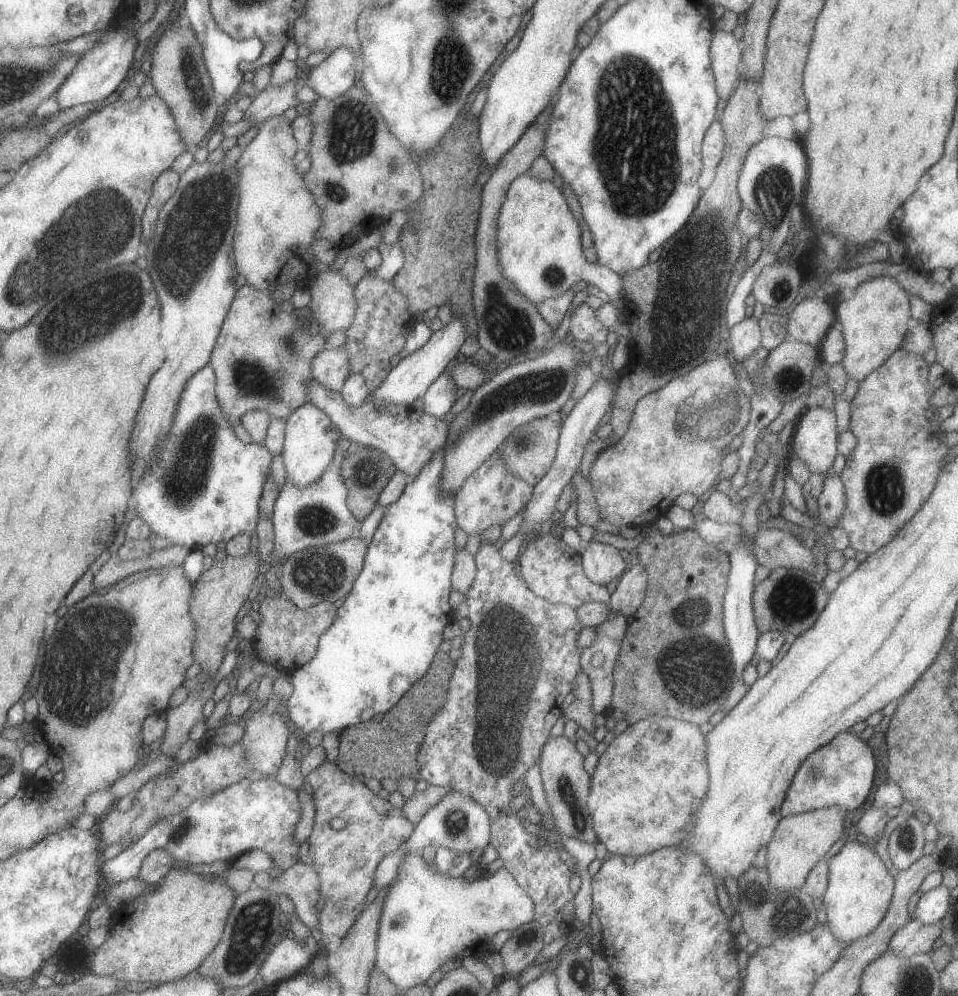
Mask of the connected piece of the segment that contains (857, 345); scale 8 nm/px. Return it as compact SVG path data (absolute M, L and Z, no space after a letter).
M880 275L866 280L856 287L854 296L841 302L836 308L836 318L842 325L846 350L841 362L849 374L849 378L863 381L877 366L880 366L893 352L901 346L902 340L907 336L913 316L911 315L911 295L900 283L890 275Z

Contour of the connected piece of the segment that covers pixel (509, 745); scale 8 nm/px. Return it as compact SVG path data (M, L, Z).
M482 543L475 553L475 561L477 564L477 573L468 589L466 599L468 611L468 618L471 620L471 626L466 634L464 634L465 643L462 646L462 656L457 661L458 666L451 682L451 689L448 700L441 711L438 711L433 721L429 724L425 741L419 750L418 762L420 765L421 776L428 782L429 785L440 785L448 787L454 791L464 791L468 793L474 800L477 800L487 811L491 818L491 839L490 843L497 850L497 854L503 859L504 867L515 875L516 882L523 887L533 900L535 906L534 920L543 928L545 944L550 944L557 938L567 936L567 934L574 928L573 920L575 918L575 892L571 889L571 880L574 877L572 869L567 862L560 858L556 849L553 849L544 838L539 838L528 832L524 827L522 820L518 818L515 810L510 808L510 802L515 797L512 793L514 784L526 776L528 770L536 765L541 759L541 752L547 740L551 737L550 730L552 726L563 718L569 710L564 706L564 698L573 692L573 683L575 678L581 672L581 664L579 658L581 656L582 648L577 645L580 631L583 626L580 624L577 609L565 604L556 604L548 602L545 598L536 596L532 592L531 587L524 582L524 579L509 560L506 560L496 548L494 543Z

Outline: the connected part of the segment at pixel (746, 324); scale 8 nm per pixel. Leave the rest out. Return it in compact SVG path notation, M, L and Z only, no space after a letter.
M746 317L730 328L729 348L736 360L742 362L761 346L761 330L754 317Z

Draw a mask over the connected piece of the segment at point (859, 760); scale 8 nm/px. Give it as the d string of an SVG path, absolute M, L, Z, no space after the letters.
M850 730L840 732L800 765L782 803L781 816L802 814L832 805L843 807L845 812L853 811L870 794L875 774L876 761L870 745Z

